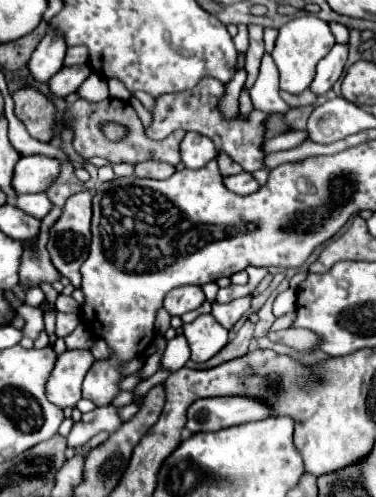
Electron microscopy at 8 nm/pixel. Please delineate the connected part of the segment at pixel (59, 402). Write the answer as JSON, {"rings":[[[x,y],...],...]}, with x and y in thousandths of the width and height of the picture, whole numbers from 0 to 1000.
{"rings":[[[173,704],[152,716],[146,740],[120,773],[125,805],[157,821],[199,821],[215,805],[215,769],[253,728],[237,704]]]}

